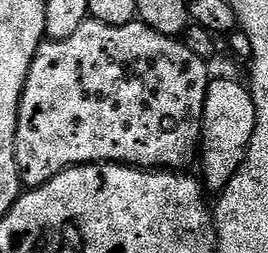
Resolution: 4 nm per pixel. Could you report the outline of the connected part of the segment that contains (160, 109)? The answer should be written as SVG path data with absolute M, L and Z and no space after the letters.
M89 18L70 34L65 40L48 40L40 45L34 54L28 77L24 83L24 92L20 96L20 113L16 127L16 165L20 175L20 183L31 190L50 182L58 174L77 164L130 164L133 168L151 168L153 170L188 170L197 163L200 146L200 132L204 129L204 107L206 106L206 90L210 83L209 65L194 50L190 50L183 39L173 38L166 34L158 34L150 26L133 22L114 26L106 22L98 22Z

